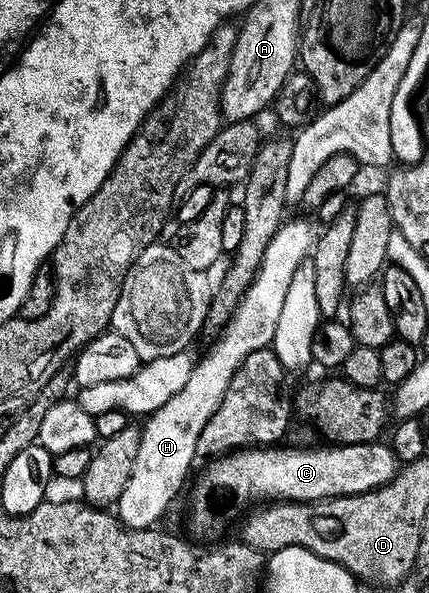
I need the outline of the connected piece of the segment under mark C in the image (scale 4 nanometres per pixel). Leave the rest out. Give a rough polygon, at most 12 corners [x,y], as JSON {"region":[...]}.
{"region":[[389,443],[243,448],[209,461],[190,524],[210,532],[210,496],[324,500],[379,488]]}

